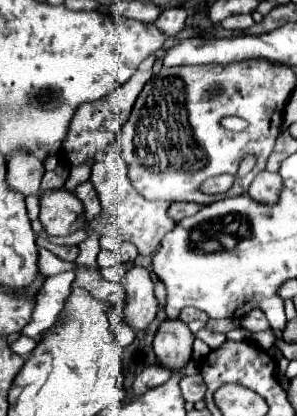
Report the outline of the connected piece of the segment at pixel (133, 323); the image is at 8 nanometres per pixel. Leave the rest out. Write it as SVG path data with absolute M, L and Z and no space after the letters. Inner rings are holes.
M131 267L123 277L123 287L127 291L127 309L125 321L135 331L147 329L147 325L157 315L157 297L155 283L145 267Z

